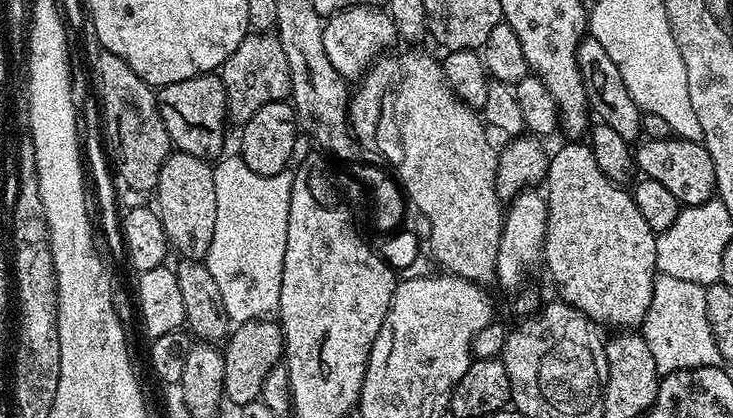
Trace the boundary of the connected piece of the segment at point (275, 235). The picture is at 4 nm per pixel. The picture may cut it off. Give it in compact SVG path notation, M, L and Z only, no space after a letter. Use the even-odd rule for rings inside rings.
M238 154L227 156L217 159L212 170L218 218L206 263L218 282L229 321L238 325L271 317L279 309L293 173L254 174Z

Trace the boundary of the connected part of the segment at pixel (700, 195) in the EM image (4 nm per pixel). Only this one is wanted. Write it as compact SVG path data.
M645 139L635 149L636 167L647 179L662 182L674 198L678 198L681 206L706 204L713 199L716 190L716 171L714 158L710 158L710 150L699 140L671 140Z

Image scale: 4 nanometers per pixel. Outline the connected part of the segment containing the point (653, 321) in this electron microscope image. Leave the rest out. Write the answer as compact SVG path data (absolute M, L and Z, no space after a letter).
M657 275L654 282L654 294L650 298L650 310L642 325L642 335L646 346L650 346L650 354L654 354L654 366L658 371L667 374L687 368L698 368L698 362L704 360L704 332L700 330L704 330L704 320L707 316L705 285L686 282L683 278Z

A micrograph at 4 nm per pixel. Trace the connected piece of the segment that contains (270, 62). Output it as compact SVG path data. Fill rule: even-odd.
M249 34L226 58L224 67L219 69L220 81L224 83L228 99L228 120L243 126L262 106L270 102L288 100L291 93L290 65L286 53L282 50L282 42L276 34Z

